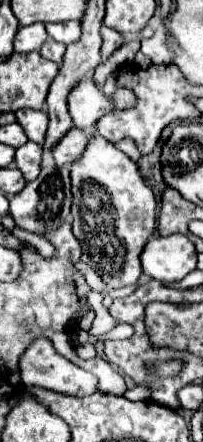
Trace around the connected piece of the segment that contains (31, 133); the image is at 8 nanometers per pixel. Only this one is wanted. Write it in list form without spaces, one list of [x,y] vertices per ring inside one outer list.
[[[20,109],[16,111],[16,121],[22,125],[26,137],[38,145],[44,145],[44,135],[48,127],[48,115],[36,109]]]

